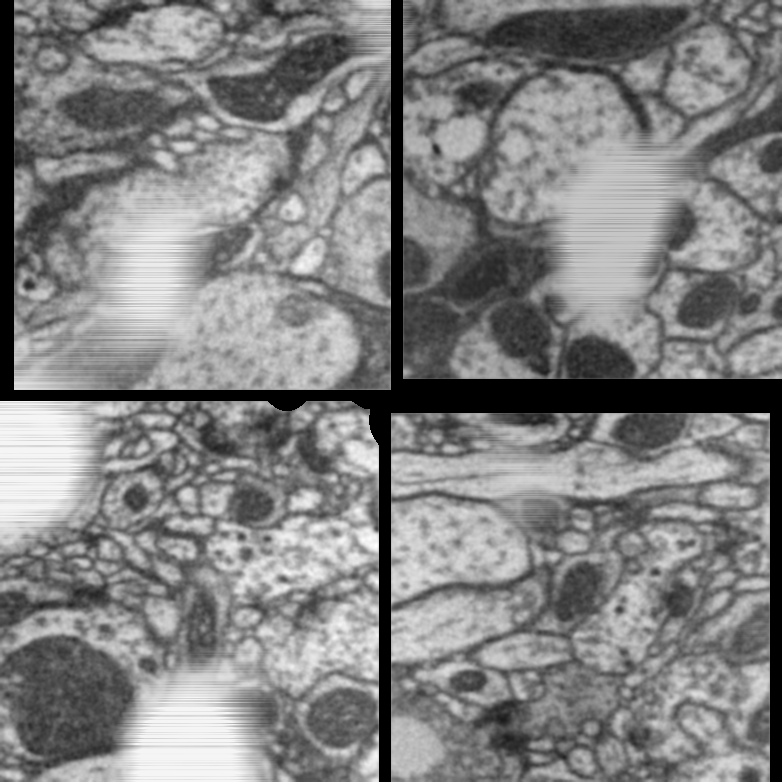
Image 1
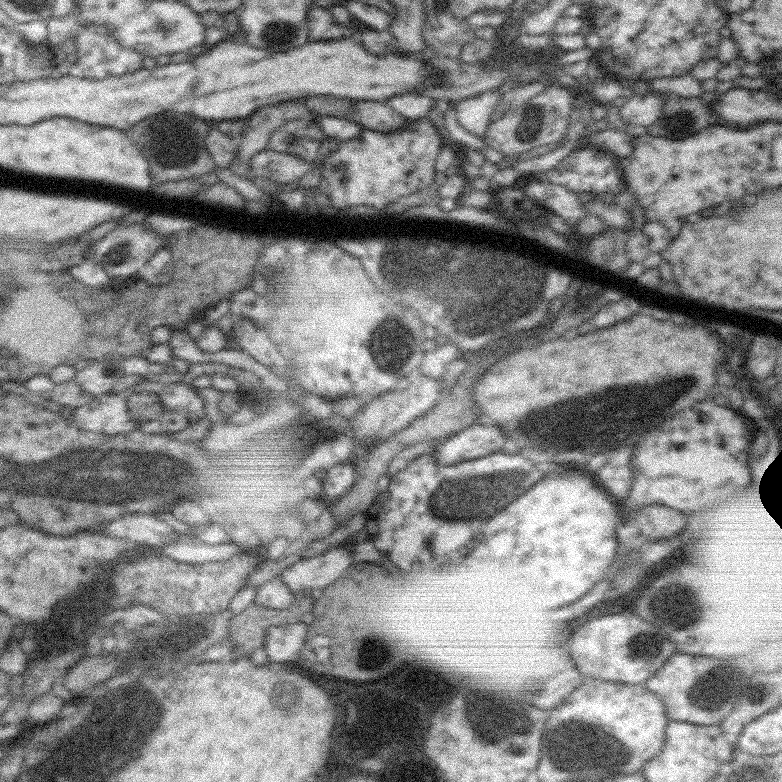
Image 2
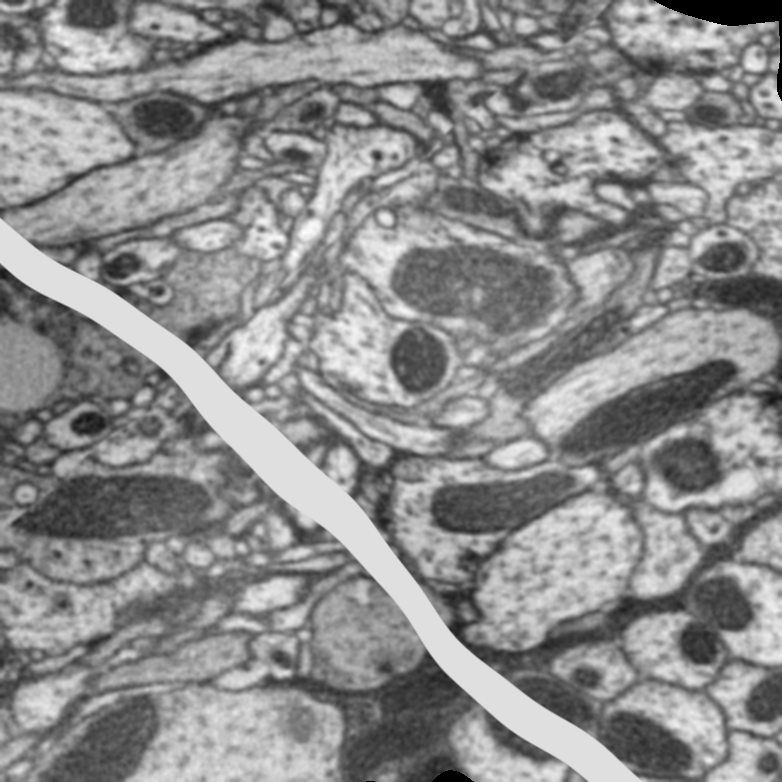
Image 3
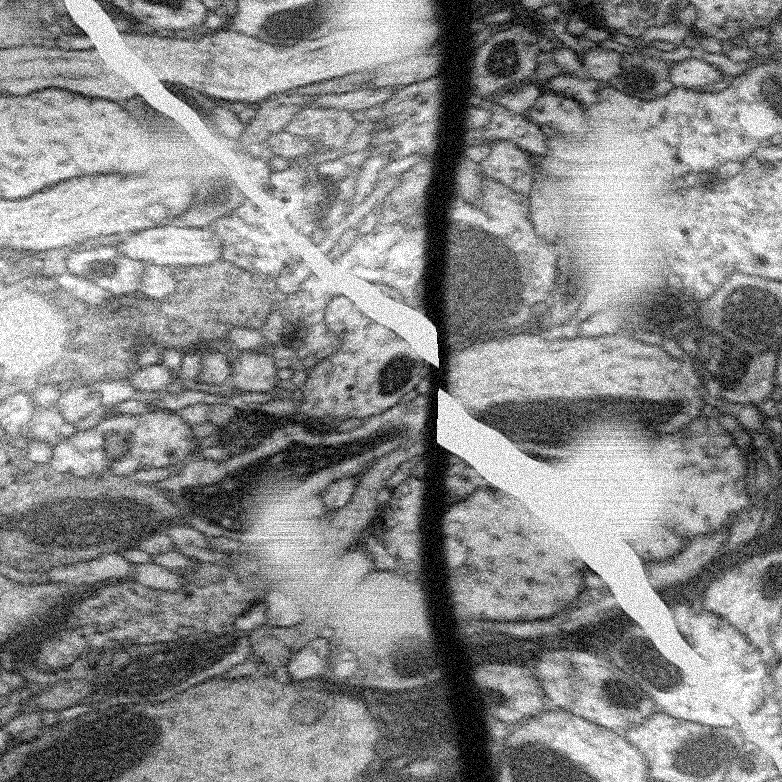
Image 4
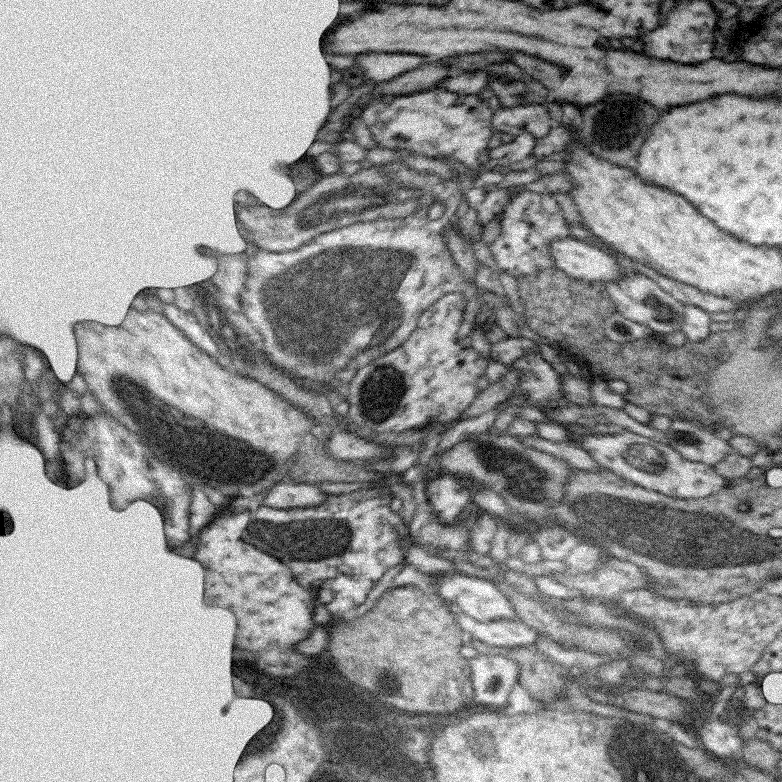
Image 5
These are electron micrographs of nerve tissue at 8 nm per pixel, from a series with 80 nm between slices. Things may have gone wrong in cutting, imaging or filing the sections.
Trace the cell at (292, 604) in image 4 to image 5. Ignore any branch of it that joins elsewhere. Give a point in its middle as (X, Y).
(517, 634)

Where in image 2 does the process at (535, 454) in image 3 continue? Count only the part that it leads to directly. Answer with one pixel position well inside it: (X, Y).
(479, 440)

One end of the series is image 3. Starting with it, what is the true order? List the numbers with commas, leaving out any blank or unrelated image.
3, 5, 2, 4, 1

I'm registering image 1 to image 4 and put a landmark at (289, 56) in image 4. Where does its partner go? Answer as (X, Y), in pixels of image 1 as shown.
(652, 460)

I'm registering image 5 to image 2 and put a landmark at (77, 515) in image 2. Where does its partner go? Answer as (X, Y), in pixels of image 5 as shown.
(702, 578)

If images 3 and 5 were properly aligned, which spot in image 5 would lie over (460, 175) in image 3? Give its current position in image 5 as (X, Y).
(344, 177)

